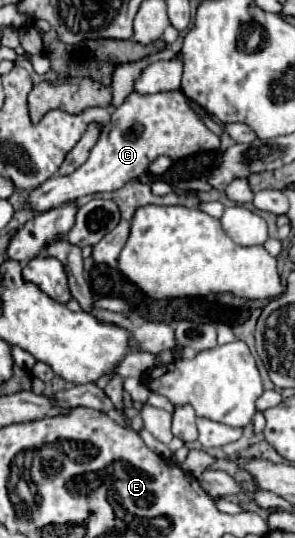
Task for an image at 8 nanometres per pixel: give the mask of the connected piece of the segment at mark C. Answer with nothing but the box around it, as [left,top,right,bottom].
[25,91,219,213]

